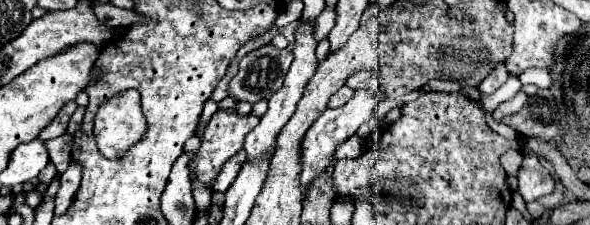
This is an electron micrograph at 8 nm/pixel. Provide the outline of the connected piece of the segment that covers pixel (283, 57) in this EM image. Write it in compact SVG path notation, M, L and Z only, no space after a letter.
M273 44L249 52L239 62L239 72L229 82L229 96L249 104L267 100L275 90L283 86L291 58L291 52L277 50Z

